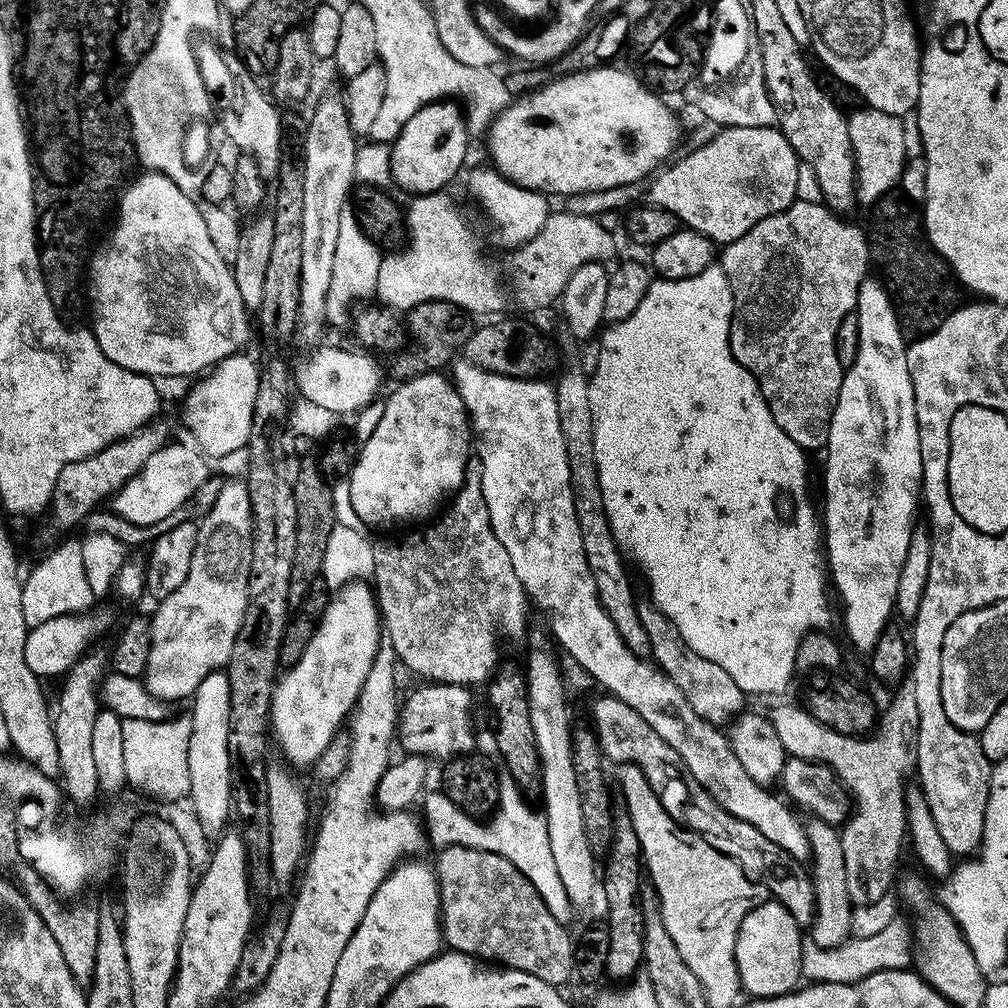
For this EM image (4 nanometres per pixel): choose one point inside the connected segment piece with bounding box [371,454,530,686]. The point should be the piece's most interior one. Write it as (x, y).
(443, 592)

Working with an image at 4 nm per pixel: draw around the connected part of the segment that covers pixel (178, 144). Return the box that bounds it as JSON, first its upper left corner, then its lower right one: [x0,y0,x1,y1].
[126,52,213,194]

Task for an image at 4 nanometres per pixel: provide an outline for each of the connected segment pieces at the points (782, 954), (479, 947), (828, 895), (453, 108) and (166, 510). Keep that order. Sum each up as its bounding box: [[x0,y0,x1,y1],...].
[[736,902,802,998],[434,844,574,986],[805,818,854,948],[390,102,468,194],[111,442,210,526]]

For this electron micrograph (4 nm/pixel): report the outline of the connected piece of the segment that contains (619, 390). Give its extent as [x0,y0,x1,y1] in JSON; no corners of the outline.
[588,266,832,696]

